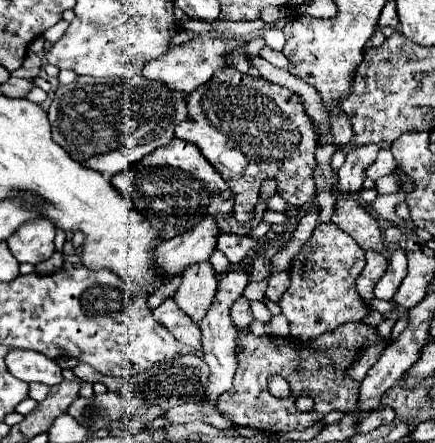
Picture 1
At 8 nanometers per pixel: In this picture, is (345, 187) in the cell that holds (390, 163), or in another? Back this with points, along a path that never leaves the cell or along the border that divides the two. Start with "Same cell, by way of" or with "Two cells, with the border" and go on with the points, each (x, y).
Two cells, with the border (366, 177), (366, 172), (368, 171), (368, 168), (372, 166), (372, 164), (375, 162), (375, 159), (377, 159), (377, 155), (379, 154), (380, 150)

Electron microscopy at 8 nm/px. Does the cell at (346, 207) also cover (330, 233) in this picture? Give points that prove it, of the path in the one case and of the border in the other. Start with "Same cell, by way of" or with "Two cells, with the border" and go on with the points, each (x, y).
Two cells, with the border (330, 222), (336, 223), (337, 227), (351, 235), (359, 244), (359, 247), (366, 252)

